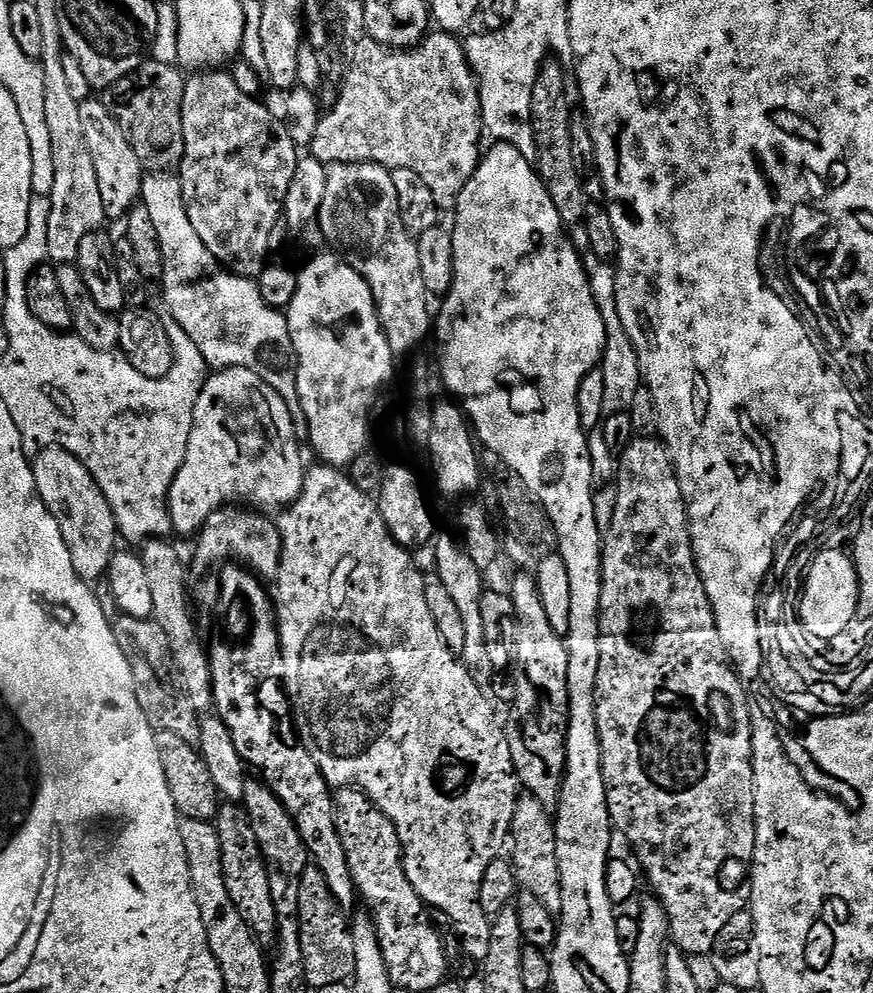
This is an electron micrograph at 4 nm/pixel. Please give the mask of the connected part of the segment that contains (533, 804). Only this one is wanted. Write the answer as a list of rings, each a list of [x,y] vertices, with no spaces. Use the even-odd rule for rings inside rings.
[[[524,794],[517,799],[512,819],[510,848],[511,844],[510,859],[517,885],[523,891],[534,894],[534,897],[549,911],[552,917],[559,917],[562,910],[562,886],[558,870],[554,820],[549,809],[544,808],[530,795]]]

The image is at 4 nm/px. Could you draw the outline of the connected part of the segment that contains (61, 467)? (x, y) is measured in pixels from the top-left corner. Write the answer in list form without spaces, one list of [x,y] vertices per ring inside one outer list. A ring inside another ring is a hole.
[[[44,446],[31,461],[32,474],[36,495],[40,503],[54,514],[58,522],[58,530],[62,532],[62,542],[69,551],[70,562],[74,570],[85,582],[96,582],[103,577],[108,570],[108,563],[112,561],[117,551],[116,545],[116,516],[117,513],[108,505],[102,490],[94,482],[94,478],[66,450],[55,446]]]

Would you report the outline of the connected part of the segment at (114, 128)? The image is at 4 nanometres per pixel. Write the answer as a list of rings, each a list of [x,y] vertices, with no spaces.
[[[89,98],[81,103],[82,130],[86,133],[86,146],[94,162],[94,174],[98,174],[98,191],[102,194],[102,206],[109,221],[123,221],[140,200],[140,187],[144,185],[145,171],[140,167],[138,154],[130,150],[130,142],[109,114],[103,99]]]

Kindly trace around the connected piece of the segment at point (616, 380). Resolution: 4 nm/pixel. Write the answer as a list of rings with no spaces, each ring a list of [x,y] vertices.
[[[591,254],[585,255],[583,261],[584,273],[590,282],[590,294],[602,314],[602,322],[606,322],[606,346],[598,366],[602,370],[602,410],[605,416],[613,416],[619,412],[628,412],[636,400],[636,395],[642,392],[640,363],[636,347],[630,342],[630,334],[626,334],[626,326],[622,326],[622,318],[618,318],[615,267],[609,261]]]

